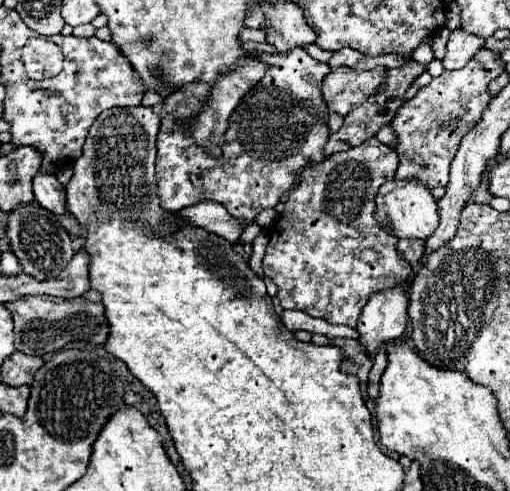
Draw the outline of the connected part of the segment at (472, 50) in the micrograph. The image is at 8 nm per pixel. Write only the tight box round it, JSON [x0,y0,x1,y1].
[443,29,485,69]

